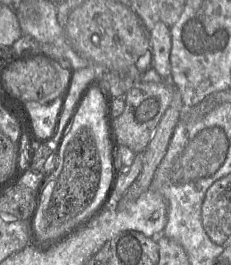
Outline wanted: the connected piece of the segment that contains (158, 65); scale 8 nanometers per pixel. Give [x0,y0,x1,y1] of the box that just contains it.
[146,22,172,79]

